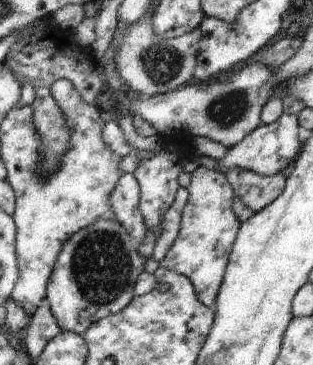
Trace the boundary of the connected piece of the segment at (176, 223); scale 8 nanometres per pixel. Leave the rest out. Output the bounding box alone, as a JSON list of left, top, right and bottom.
[152,188,189,262]

